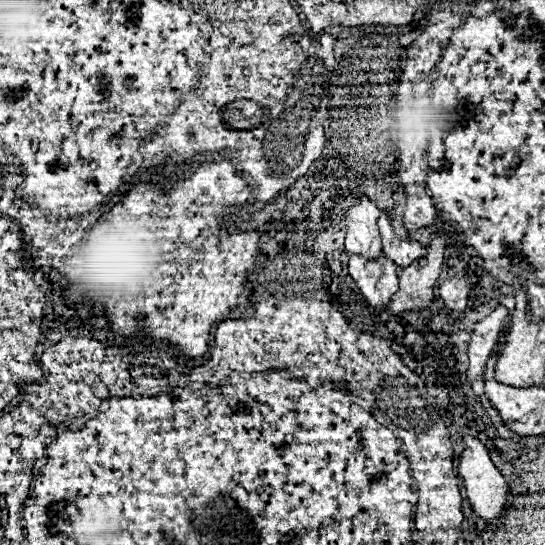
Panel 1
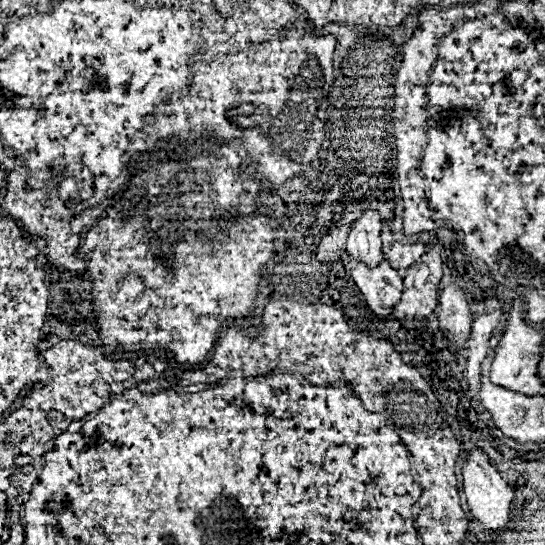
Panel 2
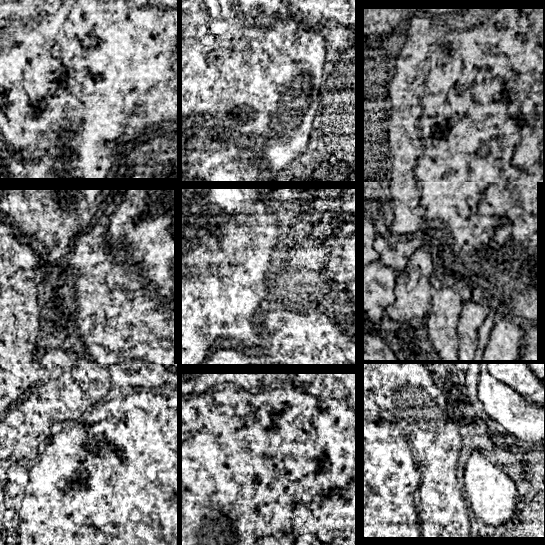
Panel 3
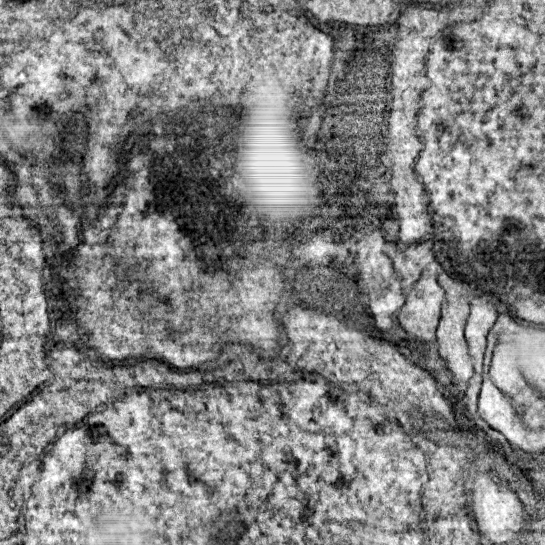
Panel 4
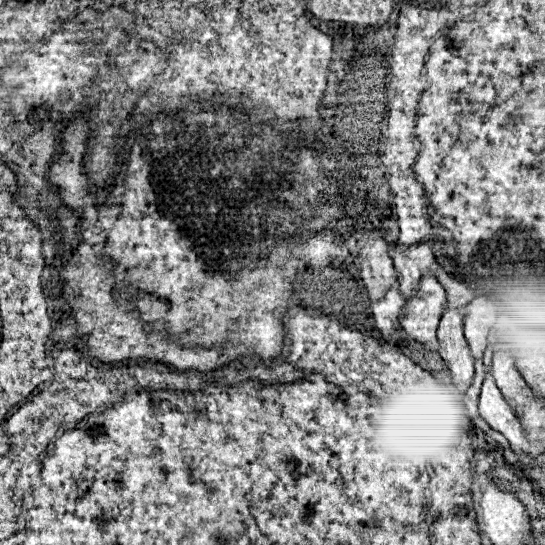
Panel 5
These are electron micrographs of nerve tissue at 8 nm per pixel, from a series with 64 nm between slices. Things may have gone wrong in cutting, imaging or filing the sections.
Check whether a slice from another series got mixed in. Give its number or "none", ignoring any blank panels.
none

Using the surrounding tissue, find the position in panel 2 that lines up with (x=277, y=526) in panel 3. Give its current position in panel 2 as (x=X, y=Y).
(x=286, y=516)

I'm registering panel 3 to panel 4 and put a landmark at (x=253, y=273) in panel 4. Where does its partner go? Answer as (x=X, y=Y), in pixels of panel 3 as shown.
(x=244, y=280)

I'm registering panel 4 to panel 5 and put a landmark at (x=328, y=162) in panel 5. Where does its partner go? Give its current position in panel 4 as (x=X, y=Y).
(x=328, y=162)

